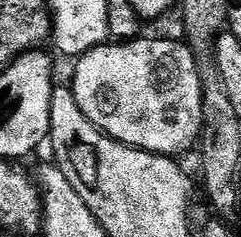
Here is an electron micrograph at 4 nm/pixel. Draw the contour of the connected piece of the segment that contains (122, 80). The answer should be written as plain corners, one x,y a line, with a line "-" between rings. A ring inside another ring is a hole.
138,37
131,43
108,41
78,56
75,76
69,80
72,93
81,105
81,113
110,139
148,151
154,155
179,157
182,151
196,146
203,131
201,113
201,77
193,53
186,42
175,39
145,39

